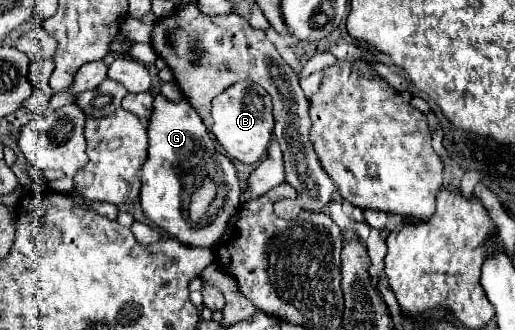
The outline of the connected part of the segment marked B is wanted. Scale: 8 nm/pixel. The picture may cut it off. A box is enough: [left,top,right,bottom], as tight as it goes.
[212,81,274,165]

